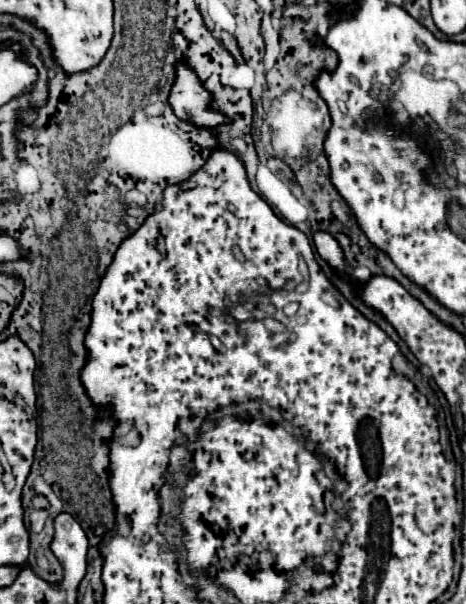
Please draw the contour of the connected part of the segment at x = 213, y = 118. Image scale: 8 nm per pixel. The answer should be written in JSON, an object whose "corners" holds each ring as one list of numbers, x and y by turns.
{"corners":[[179,60,175,64,175,80,169,90,169,106,173,112,197,128,217,128,231,124,233,120,213,108,211,102,213,94,203,86,197,72,185,60]]}

